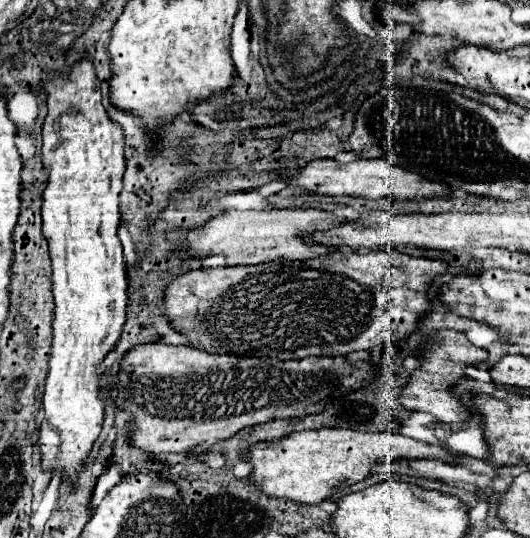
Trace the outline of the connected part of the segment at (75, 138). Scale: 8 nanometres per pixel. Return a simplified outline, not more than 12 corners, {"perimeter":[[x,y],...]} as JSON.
{"perimeter":[[47,76],[53,350],[41,466],[77,488],[125,324],[123,130]]}

